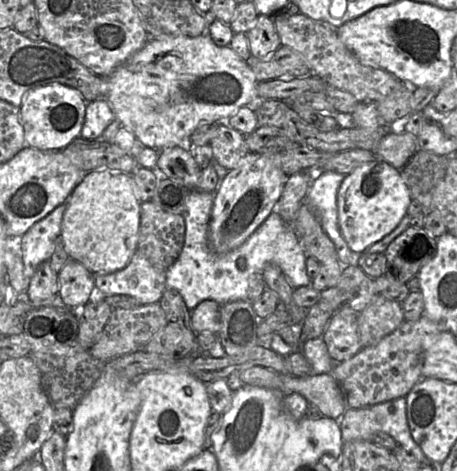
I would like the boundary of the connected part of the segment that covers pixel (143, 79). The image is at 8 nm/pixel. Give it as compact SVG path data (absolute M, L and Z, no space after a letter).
M207 33L194 38L172 35L149 38L149 41L142 49L134 53L127 61L117 67L106 80L108 83L108 92L105 99L111 105L115 118L119 120L121 126L129 130L146 147L159 151L171 147L180 147L189 151L191 150L190 136L201 125L227 121L241 107L252 105L259 101L257 93L259 82L251 68L250 61L241 59L229 46L217 46Z

